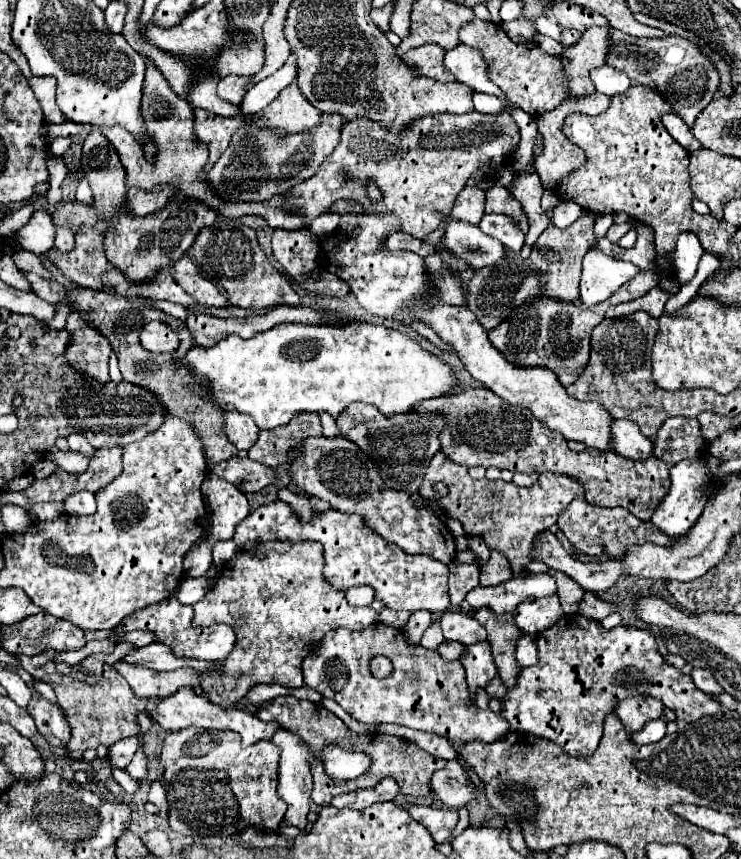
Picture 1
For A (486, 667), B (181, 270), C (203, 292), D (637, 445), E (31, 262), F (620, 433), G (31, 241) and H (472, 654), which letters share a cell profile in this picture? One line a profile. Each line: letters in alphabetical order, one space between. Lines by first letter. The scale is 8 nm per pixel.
A H
B C
D F
E
G

